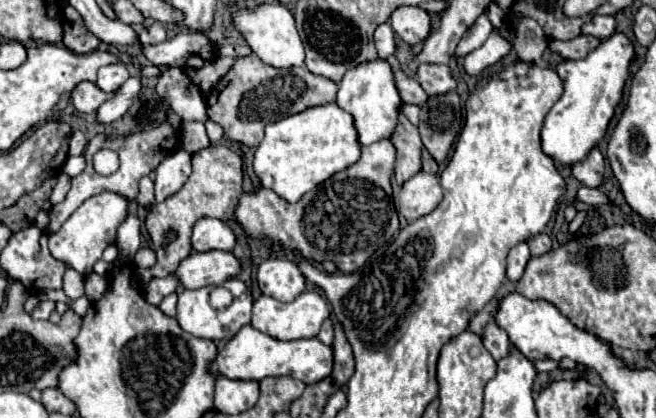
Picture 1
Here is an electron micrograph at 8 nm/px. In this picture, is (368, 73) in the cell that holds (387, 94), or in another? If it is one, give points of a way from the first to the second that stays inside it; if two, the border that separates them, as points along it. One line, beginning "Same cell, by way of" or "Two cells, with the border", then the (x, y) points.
Same cell, by way of (382, 100), (374, 92)

